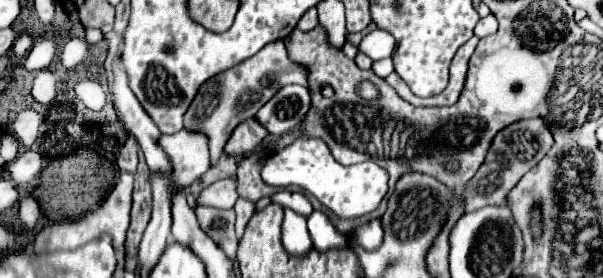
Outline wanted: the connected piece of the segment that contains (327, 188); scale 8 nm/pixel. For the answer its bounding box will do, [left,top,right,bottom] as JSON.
[261,137,389,219]

